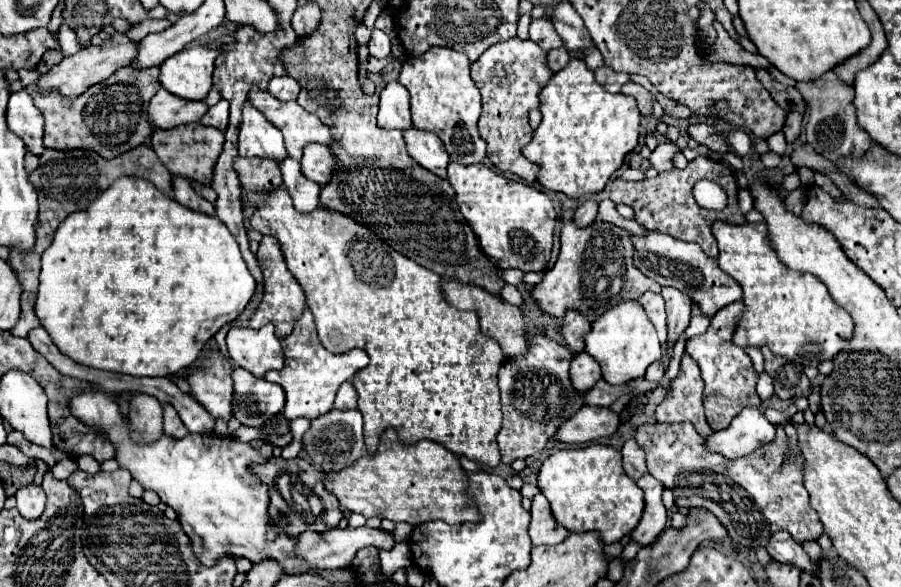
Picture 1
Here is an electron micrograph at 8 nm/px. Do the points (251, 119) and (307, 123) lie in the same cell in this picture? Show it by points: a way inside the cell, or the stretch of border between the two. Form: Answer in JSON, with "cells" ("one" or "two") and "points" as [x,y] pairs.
{"cells":"two","points":[[247,101],[283,134],[288,157]]}

